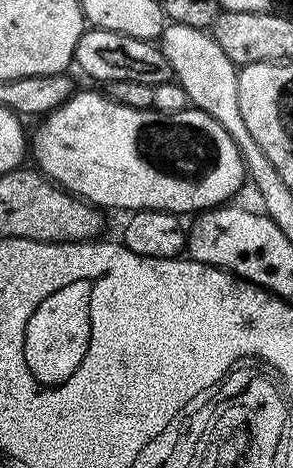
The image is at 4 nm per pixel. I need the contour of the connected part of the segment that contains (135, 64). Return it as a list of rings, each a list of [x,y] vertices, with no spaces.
[[[88,28],[81,35],[75,48],[74,64],[87,77],[106,83],[117,79],[129,79],[133,83],[145,83],[152,87],[164,85],[172,80],[173,74],[165,59],[162,48],[158,44],[133,39],[129,35],[121,35],[117,31]]]

